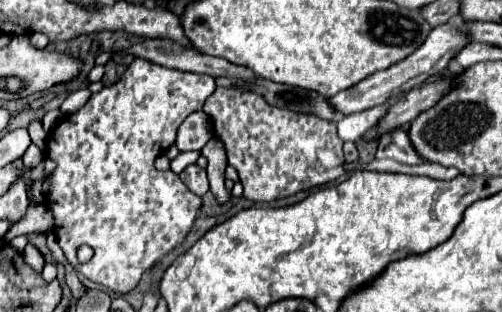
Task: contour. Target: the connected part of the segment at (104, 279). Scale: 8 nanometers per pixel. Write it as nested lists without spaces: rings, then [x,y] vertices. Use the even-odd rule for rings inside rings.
[[[136,58],[114,86],[104,86],[98,94],[92,94],[78,112],[66,114],[50,132],[46,156],[56,162],[56,168],[50,174],[50,192],[46,194],[44,204],[54,214],[54,234],[60,248],[82,276],[114,292],[126,294],[136,288],[140,276],[152,264],[176,248],[192,230],[202,198],[190,194],[178,174],[156,170],[154,160],[176,142],[178,126],[186,116],[202,110],[214,90],[216,82],[208,74],[172,70],[150,60]],[[80,244],[94,248],[94,256],[86,264],[76,260]]]

